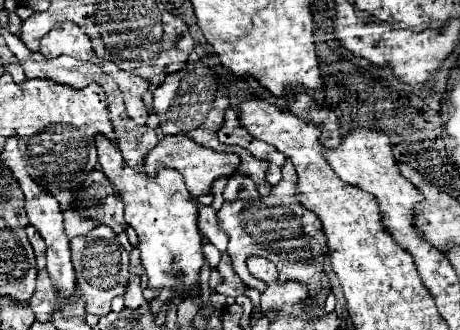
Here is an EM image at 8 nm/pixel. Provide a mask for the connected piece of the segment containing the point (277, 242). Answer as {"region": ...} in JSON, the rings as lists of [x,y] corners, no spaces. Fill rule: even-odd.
{"region":[[[295,191],[271,193],[267,197],[257,197],[251,201],[233,201],[233,203],[227,201],[217,213],[217,219],[221,229],[229,235],[227,253],[235,263],[235,273],[241,277],[241,281],[247,287],[257,289],[259,293],[263,293],[267,287],[263,281],[255,279],[245,267],[247,257],[261,255],[261,257],[267,257],[271,263],[275,263],[279,271],[279,283],[285,283],[285,281],[305,283],[309,287],[309,299],[319,301],[321,297],[321,305],[325,305],[325,299],[331,291],[329,277],[323,273],[327,239],[325,239],[321,221],[311,211],[305,211],[297,203]],[[293,263],[301,263],[301,265],[293,265]]]}

